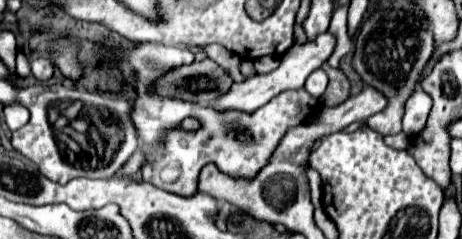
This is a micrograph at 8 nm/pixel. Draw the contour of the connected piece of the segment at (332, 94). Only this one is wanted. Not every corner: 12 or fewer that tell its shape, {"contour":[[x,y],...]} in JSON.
{"contour":[[328,62],[322,70],[330,82],[320,98],[322,106],[338,106],[350,96],[344,72]]}

